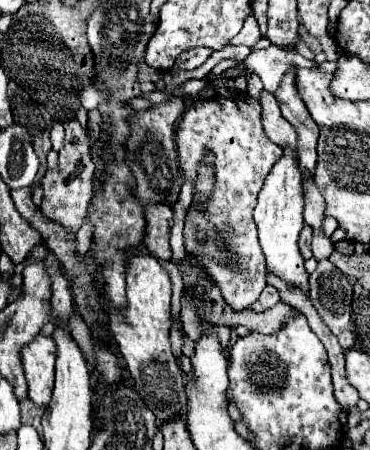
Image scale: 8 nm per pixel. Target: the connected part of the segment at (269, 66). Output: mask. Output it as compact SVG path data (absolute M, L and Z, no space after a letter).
M268 47L268 49L262 49L262 51L252 51L248 55L248 59L244 61L244 67L248 73L256 73L262 83L264 83L264 89L268 89L270 93L274 93L284 77L284 73L290 69L290 67L318 67L316 61L310 61L310 59L304 59L300 53L296 53L294 49L286 51L286 49L280 49L280 47Z

